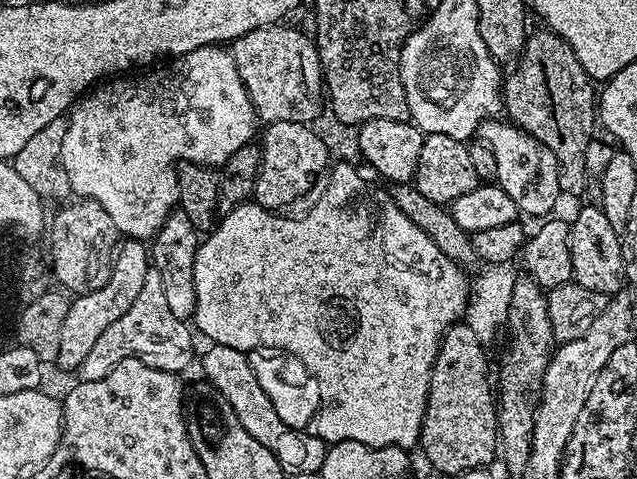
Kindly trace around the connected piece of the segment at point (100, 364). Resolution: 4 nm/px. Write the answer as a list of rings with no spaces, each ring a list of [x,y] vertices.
[[[148,267],[145,274],[144,287],[140,295],[133,300],[133,305],[120,319],[109,324],[97,344],[85,356],[85,360],[79,365],[77,374],[84,382],[89,380],[101,380],[110,372],[111,367],[121,364],[126,358],[136,358],[158,370],[170,370],[183,372],[183,369],[191,362],[195,354],[195,342],[191,339],[192,327],[186,319],[181,319],[169,310],[166,303],[165,288],[162,287],[161,272],[154,267]]]

